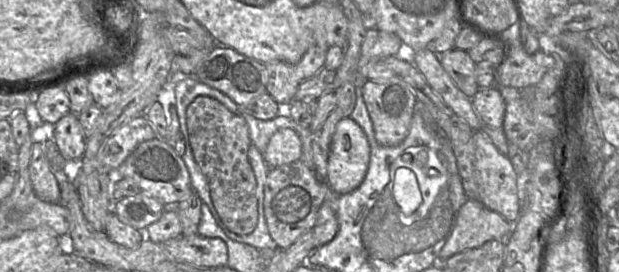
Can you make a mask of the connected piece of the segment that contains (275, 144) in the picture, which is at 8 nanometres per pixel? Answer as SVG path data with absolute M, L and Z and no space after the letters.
M279 129L269 140L262 153L264 161L270 169L300 159L302 142L299 135L292 129Z

